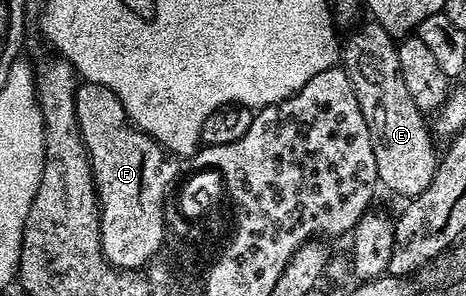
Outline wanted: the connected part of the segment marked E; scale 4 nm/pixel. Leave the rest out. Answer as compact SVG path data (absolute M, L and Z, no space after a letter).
M368 20L368 23L345 46L343 43L342 68L354 84L356 99L366 120L366 128L370 128L379 185L401 194L401 199L407 200L418 197L422 192L426 192L426 188L430 188L430 180L434 180L434 172L438 165L438 150L436 154L437 143L434 141L429 119L428 122L424 119L427 118L425 111L418 109L414 100L410 100L410 92L406 92L406 84L402 84L402 76L398 68L397 45L397 39L389 34L386 28L379 26L375 20Z

